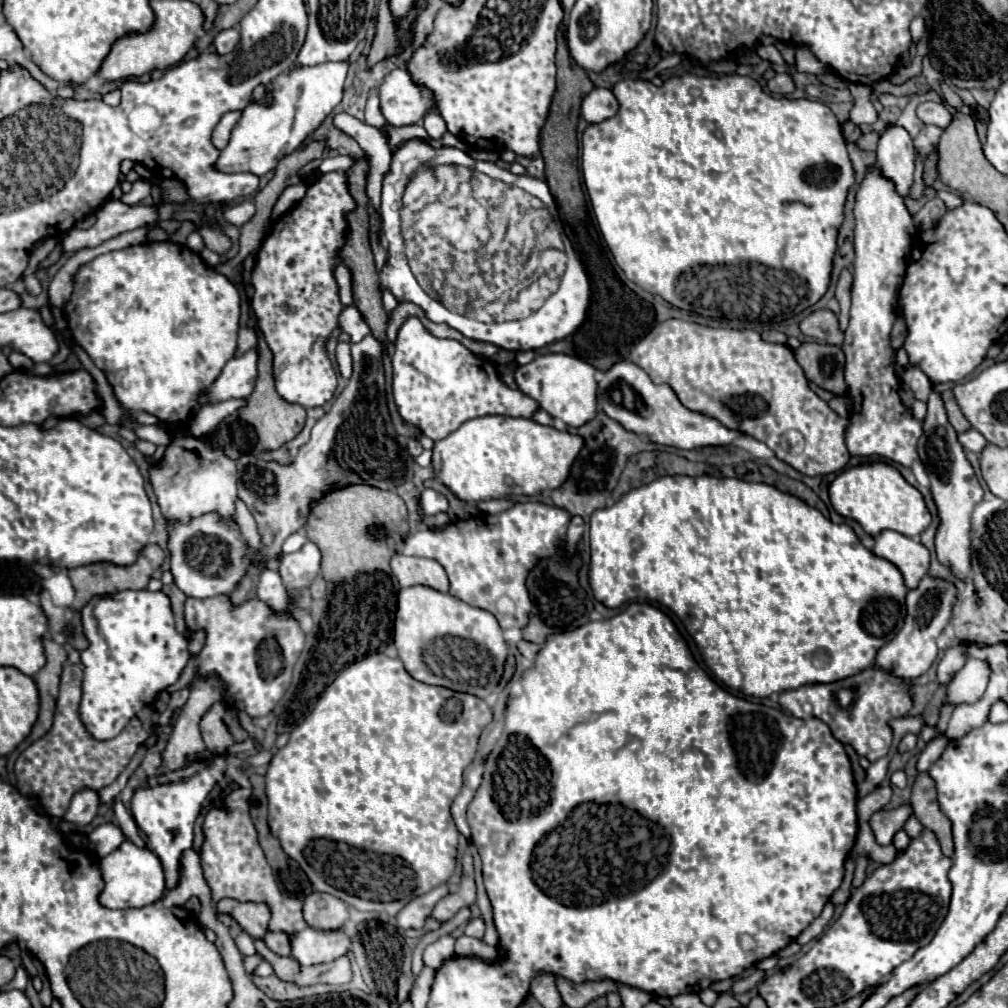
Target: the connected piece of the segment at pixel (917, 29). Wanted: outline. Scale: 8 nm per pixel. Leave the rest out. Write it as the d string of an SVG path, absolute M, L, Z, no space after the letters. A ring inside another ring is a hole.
M916 17L912 20L910 24L910 33L912 37L912 42L916 44L924 35L926 30L926 23L922 17Z

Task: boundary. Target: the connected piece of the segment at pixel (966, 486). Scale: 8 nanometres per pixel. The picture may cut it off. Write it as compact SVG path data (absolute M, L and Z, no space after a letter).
M936 389L930 391L928 397L928 415L924 419L924 437L918 441L918 453L928 469L930 481L932 481L932 495L938 505L940 515L940 527L936 533L936 553L940 563L948 563L952 573L968 581L970 571L970 517L972 509L978 501L982 501L982 487L976 479L976 473L966 459L966 453L958 441L956 429L948 421L946 407L942 405L942 397Z

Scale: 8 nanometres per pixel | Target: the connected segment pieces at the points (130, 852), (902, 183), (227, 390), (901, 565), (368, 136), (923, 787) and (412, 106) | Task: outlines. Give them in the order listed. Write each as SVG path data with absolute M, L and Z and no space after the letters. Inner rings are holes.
M124 841L116 851L112 851L110 855L106 855L104 859L100 859L100 867L102 867L102 877L104 877L104 891L100 895L100 903L108 909L128 909L128 907L146 907L154 901L158 901L164 895L164 871L162 871L162 863L158 861L158 857L148 849L148 847L136 847L130 841Z
M890 125L878 141L878 169L882 177L894 181L900 197L910 193L914 181L914 143L906 129Z
M252 347L240 357L232 357L224 365L220 377L214 381L210 391L200 397L200 403L206 403L206 401L218 403L232 397L248 397L254 391L254 381L258 377L256 365L258 365L256 347Z
M882 531L876 539L874 555L890 561L904 577L908 589L916 589L918 581L928 573L930 551L916 539L896 531Z
M340 113L334 117L334 125L344 131L346 135L354 137L362 149L370 157L370 175L368 175L368 197L374 209L380 207L380 189L382 179L390 169L392 153L388 149L388 133L384 129L376 129L368 123L362 123L346 113Z
M922 773L922 775L916 777L916 783L912 787L910 805L912 805L912 811L914 811L916 819L922 823L922 827L932 831L938 837L942 853L946 857L952 857L952 853L954 853L952 823L950 823L950 819L938 807L934 781L930 779L928 773Z
M406 69L390 71L380 83L380 111L388 123L402 127L420 121L432 109L432 93L418 87Z

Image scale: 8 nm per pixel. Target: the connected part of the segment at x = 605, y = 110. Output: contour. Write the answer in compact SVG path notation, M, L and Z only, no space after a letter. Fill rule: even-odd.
M592 89L582 101L582 117L588 123L602 123L618 113L618 99L610 89Z

